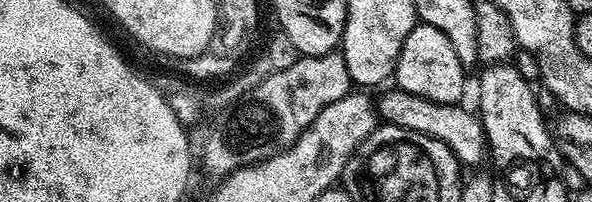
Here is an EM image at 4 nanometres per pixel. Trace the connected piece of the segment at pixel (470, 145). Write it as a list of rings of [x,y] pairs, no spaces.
[[[391,87],[391,90],[383,97],[381,101],[381,117],[384,122],[396,125],[402,129],[408,129],[421,135],[429,135],[445,147],[453,151],[453,155],[464,166],[479,165],[489,157],[489,148],[487,145],[487,135],[483,130],[483,123],[474,112],[462,109],[462,104],[442,105],[436,101],[430,101],[424,97],[418,97],[412,93],[406,93],[398,87]]]

